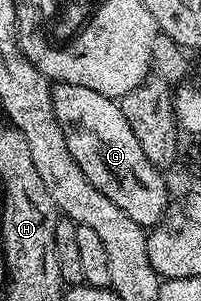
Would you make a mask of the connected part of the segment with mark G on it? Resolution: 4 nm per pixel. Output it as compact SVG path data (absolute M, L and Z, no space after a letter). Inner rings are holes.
M54 83L50 97L56 121L60 121L64 129L64 141L68 141L68 151L72 153L72 157L76 157L76 165L84 169L84 177L88 177L88 181L92 181L92 185L96 185L96 189L100 189L104 197L108 197L108 201L120 205L120 209L124 209L124 213L128 213L132 221L147 229L155 227L168 206L166 179L162 176L165 174L154 167L152 161L148 161L136 133L132 133L132 125L128 125L124 117L121 106L115 100L96 93L96 89L84 89L84 85Z

